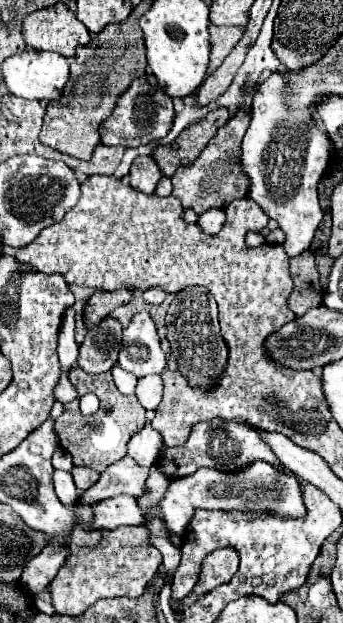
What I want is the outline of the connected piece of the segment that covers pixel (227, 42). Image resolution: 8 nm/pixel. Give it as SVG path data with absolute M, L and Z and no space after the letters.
M210 24L210 40L212 40L212 52L208 62L208 72L216 70L222 60L230 54L230 50L236 46L236 42L242 38L242 28L238 26L214 26Z

